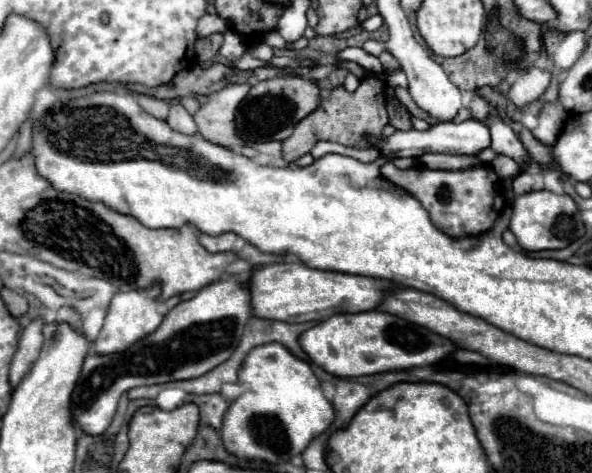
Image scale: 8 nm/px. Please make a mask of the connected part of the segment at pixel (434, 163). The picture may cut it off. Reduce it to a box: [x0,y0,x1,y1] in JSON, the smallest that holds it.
[418,153,481,170]

